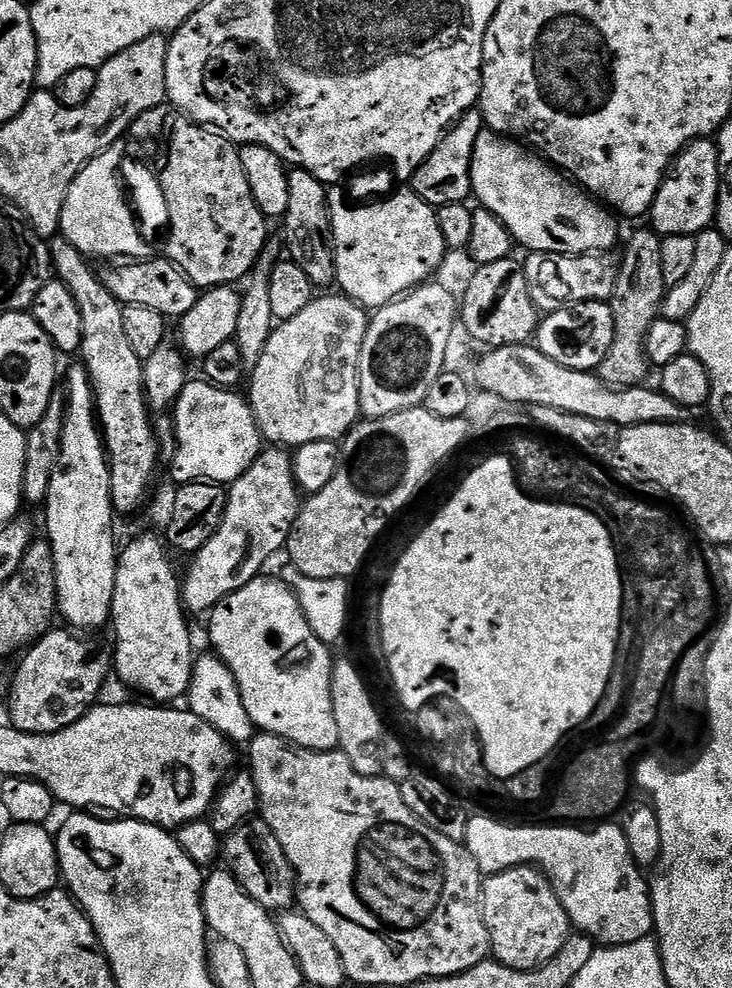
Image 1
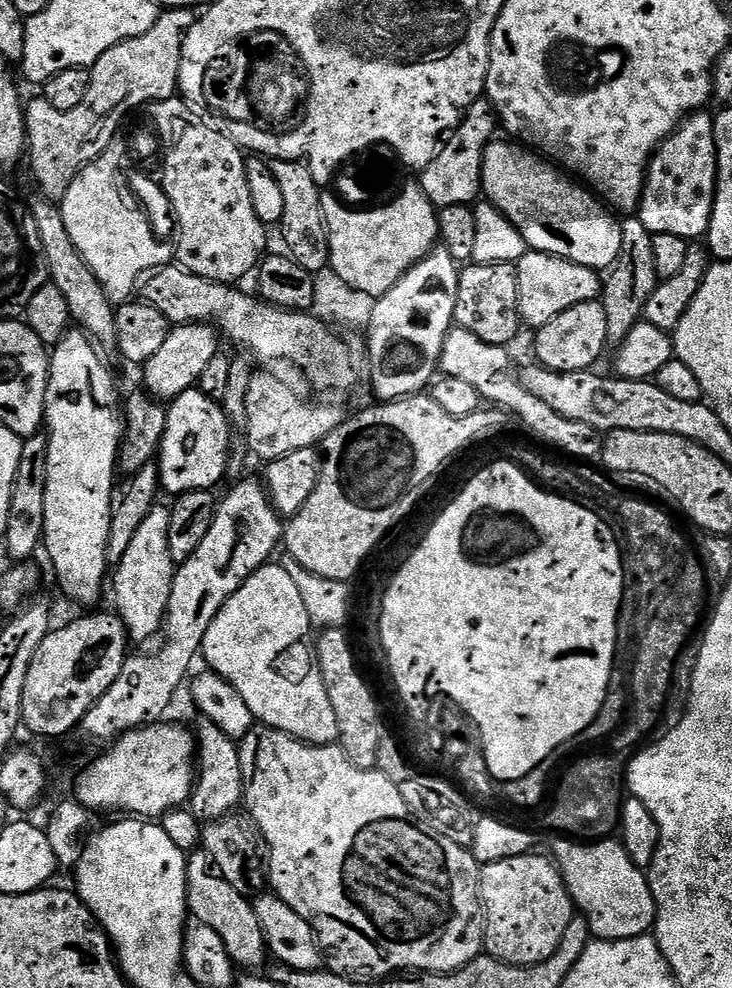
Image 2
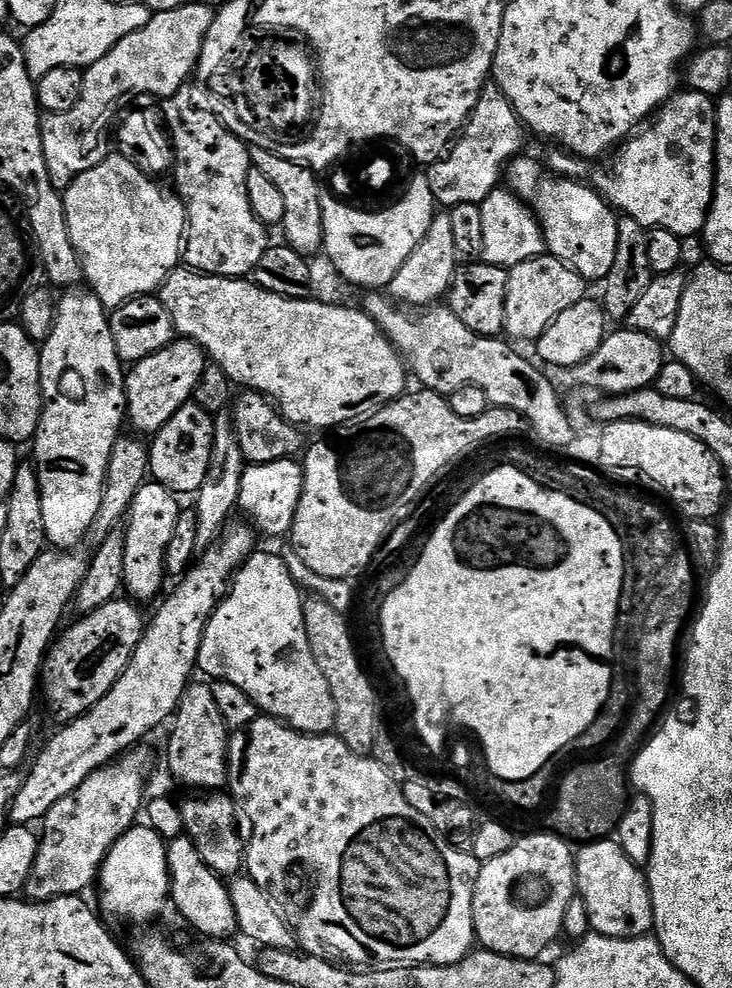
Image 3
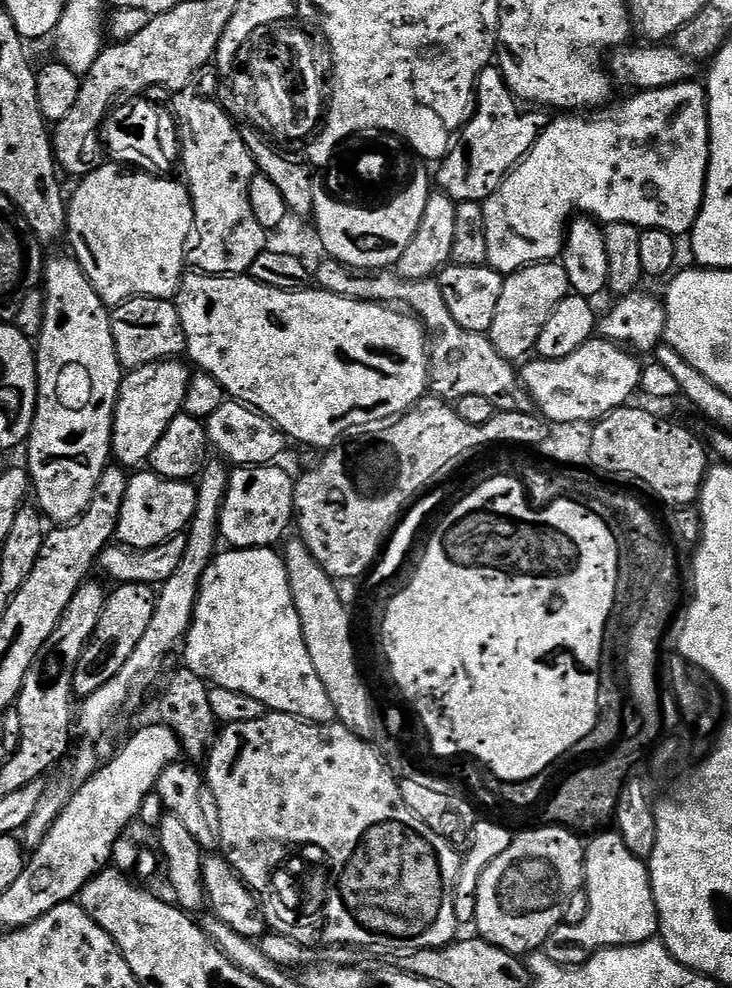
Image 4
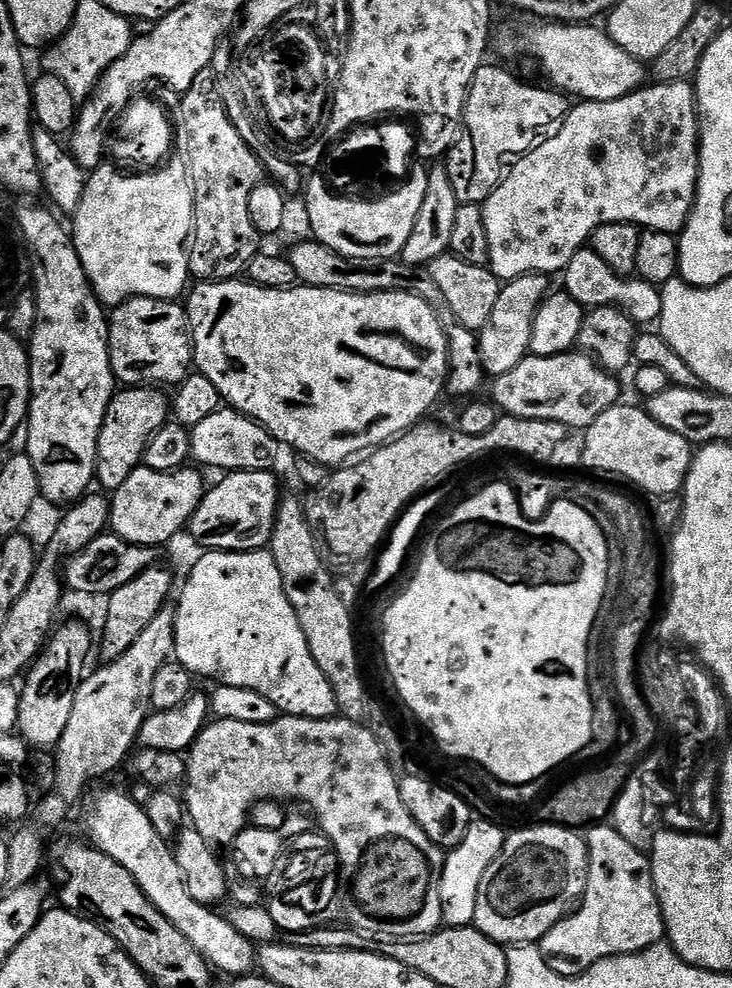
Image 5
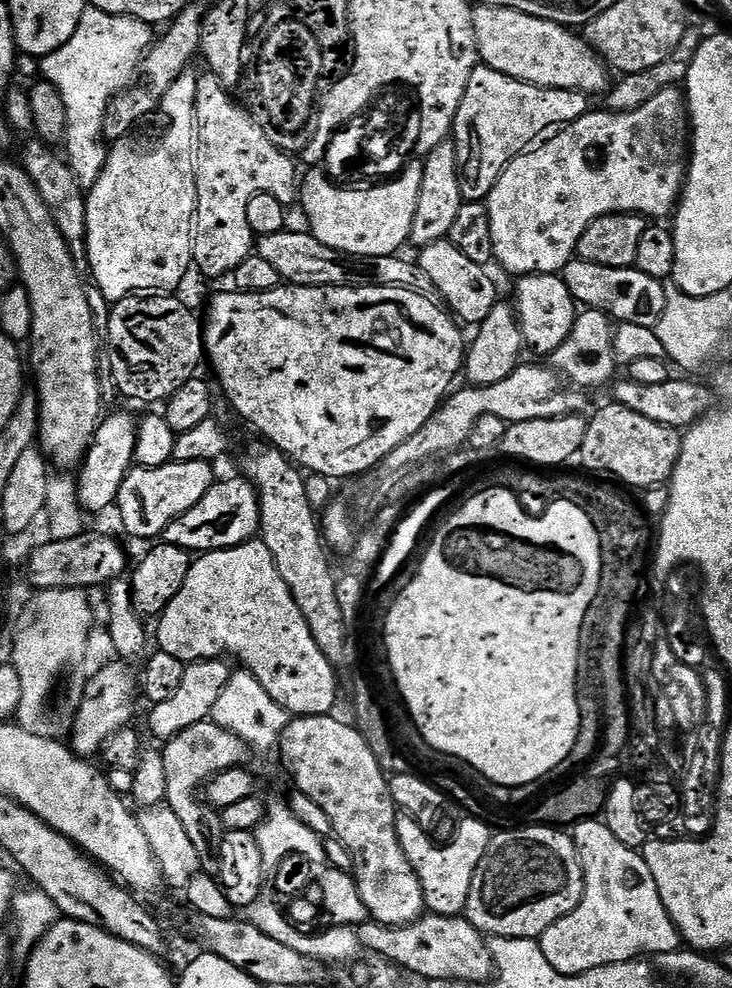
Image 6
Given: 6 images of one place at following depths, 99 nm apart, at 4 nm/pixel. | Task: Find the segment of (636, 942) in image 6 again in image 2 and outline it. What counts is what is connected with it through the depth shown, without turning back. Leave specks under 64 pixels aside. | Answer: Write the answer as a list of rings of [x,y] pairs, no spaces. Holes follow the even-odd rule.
[[[608,843],[597,848],[574,848],[572,845],[560,844],[554,851],[558,854],[555,865],[560,869],[560,877],[568,882],[568,894],[572,898],[572,903],[578,909],[579,915],[588,921],[588,930],[593,937],[602,940],[625,940],[653,931],[656,922],[656,903],[652,897],[652,887],[648,884],[648,878],[637,875],[627,865],[624,853],[621,853],[616,845]]]

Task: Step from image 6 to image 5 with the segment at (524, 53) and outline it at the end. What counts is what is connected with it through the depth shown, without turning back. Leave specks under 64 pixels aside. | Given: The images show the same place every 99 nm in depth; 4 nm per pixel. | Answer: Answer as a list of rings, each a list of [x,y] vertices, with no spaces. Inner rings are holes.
[[[588,22],[532,23],[536,24],[522,29],[517,36],[502,37],[500,48],[508,56],[529,52],[548,75],[547,83],[551,87],[569,97],[580,96],[576,98],[594,102],[614,102],[645,87],[650,76],[645,61],[634,58],[634,54],[626,54],[603,27],[592,28],[596,26]]]

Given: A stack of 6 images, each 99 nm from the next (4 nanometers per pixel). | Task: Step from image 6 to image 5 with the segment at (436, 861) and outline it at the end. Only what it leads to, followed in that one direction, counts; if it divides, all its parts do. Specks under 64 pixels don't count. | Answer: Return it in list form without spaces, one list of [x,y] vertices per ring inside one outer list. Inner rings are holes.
[[[473,819],[470,830],[457,848],[444,856],[444,868],[440,872],[440,893],[442,894],[442,918],[449,928],[471,928],[475,925],[474,910],[478,898],[480,879],[490,870],[490,862],[498,858],[506,832],[488,820]]]

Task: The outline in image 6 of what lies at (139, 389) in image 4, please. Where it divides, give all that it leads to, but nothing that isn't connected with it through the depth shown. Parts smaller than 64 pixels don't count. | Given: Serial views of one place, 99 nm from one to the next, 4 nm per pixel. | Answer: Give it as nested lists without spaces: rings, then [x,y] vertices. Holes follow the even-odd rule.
[[[116,412],[113,416],[105,415],[96,427],[92,444],[79,465],[76,482],[80,507],[85,513],[104,512],[115,505],[118,490],[122,490],[122,482],[134,467],[137,423],[135,415],[132,417],[128,412]]]

